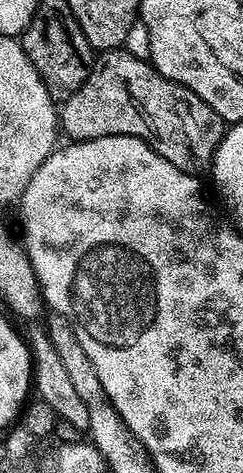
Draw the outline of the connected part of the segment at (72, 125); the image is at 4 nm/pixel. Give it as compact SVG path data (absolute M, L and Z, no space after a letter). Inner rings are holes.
M115 49L113 51L101 52L95 58L94 63L90 67L90 72L88 77L79 85L77 89L72 93L72 97L68 97L61 104L60 107L60 127L63 132L66 131L70 134L69 138L71 140L77 141L80 139L95 139L101 135L131 135L137 139L145 139L147 143L153 147L155 153L160 157L164 157L168 161L172 161L172 165L176 165L176 169L181 171L189 171L191 173L202 173L202 170L209 168L211 166L214 150L218 148L218 143L222 140L224 134L224 121L216 112L211 109L207 103L205 103L202 98L196 93L192 93L192 89L188 89L184 85L180 85L176 81L172 81L168 77L164 77L161 73L155 69L153 63L136 57L132 53L128 53L124 49Z

